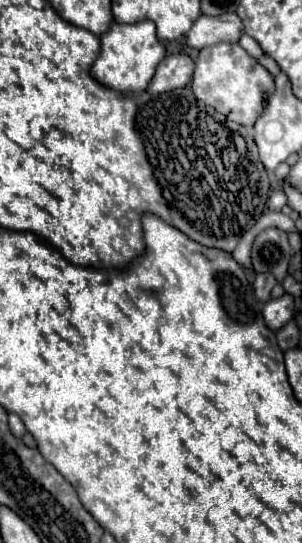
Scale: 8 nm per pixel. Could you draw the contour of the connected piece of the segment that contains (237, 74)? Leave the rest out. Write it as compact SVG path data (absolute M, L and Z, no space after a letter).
M219 42L199 50L191 88L197 100L205 102L215 112L227 116L227 120L237 122L241 126L253 126L263 112L263 98L269 92L273 92L275 82L271 74L255 58L251 58L239 44Z

